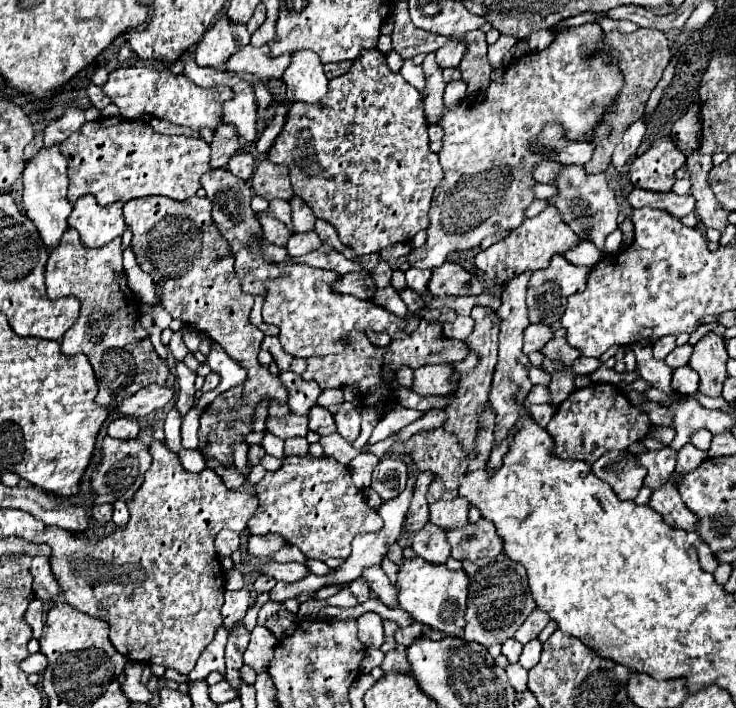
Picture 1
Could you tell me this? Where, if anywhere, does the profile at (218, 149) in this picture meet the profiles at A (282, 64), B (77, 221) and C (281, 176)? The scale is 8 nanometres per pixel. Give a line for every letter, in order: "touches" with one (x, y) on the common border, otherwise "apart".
A: apart
B: apart
C: apart

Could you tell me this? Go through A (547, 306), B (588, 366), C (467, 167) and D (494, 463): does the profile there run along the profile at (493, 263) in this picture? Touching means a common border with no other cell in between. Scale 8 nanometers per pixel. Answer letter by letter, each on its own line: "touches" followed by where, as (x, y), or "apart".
A: touches (548, 264)
B: apart
C: touches (519, 226)
D: touches (514, 277)

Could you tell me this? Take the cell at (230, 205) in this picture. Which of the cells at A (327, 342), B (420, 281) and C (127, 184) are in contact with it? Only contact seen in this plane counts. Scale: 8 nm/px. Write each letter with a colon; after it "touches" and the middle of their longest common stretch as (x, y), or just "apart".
A: touches (274, 278)
B: apart
C: touches (201, 177)

